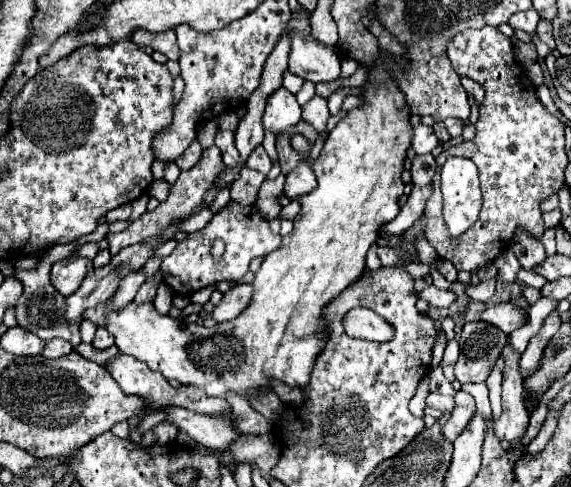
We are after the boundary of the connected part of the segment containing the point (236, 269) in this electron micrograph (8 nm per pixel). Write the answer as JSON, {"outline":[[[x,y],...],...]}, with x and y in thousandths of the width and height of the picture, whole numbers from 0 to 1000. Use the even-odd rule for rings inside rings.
{"outline":[[[403,411],[382,439],[371,444],[371,452],[361,460],[357,472],[319,489],[312,497],[312,505],[301,513],[301,522],[284,534],[280,554],[291,571],[291,583],[305,595],[305,604],[336,608],[350,591],[361,591],[385,575],[417,579],[434,559],[438,534],[448,526],[466,526],[466,522],[480,517],[490,505],[490,493],[494,493],[494,485],[476,480],[473,456],[452,435],[448,423],[431,427],[431,423],[410,419],[410,411]],[[375,493],[392,493],[392,501],[396,501],[392,526],[385,526],[385,530],[375,530],[368,517]]]}

